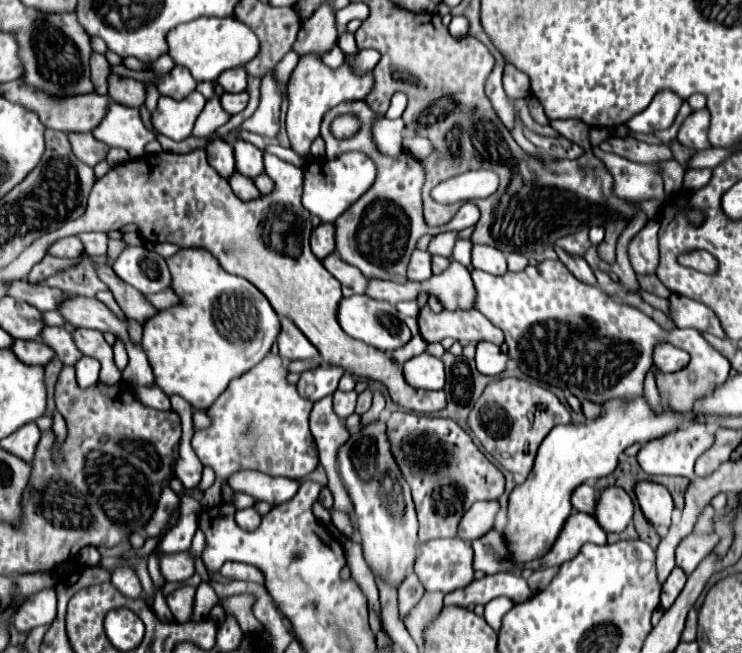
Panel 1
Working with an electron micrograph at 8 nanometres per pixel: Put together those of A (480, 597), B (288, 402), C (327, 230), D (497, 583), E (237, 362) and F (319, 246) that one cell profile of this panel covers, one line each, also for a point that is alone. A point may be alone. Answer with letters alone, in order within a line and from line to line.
A D
B
C F
E

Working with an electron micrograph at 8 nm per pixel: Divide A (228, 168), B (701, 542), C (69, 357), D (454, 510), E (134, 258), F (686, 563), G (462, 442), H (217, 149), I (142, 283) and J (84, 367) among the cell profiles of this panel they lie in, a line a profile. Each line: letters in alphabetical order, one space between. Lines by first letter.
A H
B F
C
D G
E I
J

